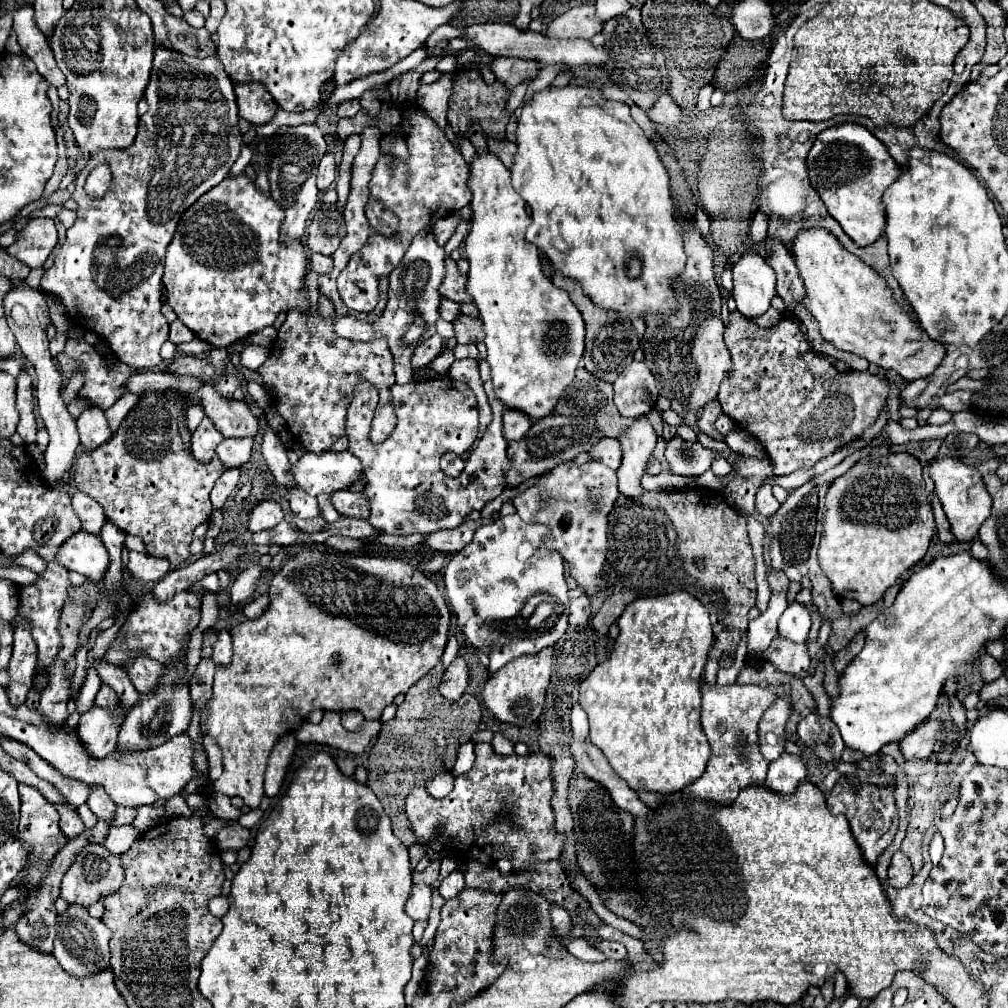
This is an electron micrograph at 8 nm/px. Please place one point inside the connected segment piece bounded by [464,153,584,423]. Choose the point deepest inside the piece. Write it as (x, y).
(535, 336)

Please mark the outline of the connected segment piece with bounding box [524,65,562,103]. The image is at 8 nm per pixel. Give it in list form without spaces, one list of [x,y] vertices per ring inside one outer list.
[[[558,65],[558,67],[542,67],[542,69],[540,69],[540,73],[538,73],[538,77],[528,85],[526,95],[524,95],[524,103],[526,103],[526,101],[530,101],[534,93],[538,93],[538,91],[546,89],[546,87],[552,83],[552,79],[556,77],[556,73],[558,73],[560,69],[562,69],[562,65]]]

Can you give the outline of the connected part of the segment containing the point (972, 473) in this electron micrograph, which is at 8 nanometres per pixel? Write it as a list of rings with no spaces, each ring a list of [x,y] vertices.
[[[944,455],[930,461],[930,477],[936,487],[936,495],[944,507],[944,513],[950,521],[952,533],[958,541],[970,541],[978,535],[980,525],[988,519],[992,509],[992,497],[982,481],[982,473],[976,467],[966,465],[960,457]]]

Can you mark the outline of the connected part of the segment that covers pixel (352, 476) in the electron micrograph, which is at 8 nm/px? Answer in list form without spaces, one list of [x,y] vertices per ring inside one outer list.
[[[326,451],[322,455],[304,453],[298,465],[290,469],[290,475],[308,495],[336,493],[360,479],[362,463],[350,451]]]

